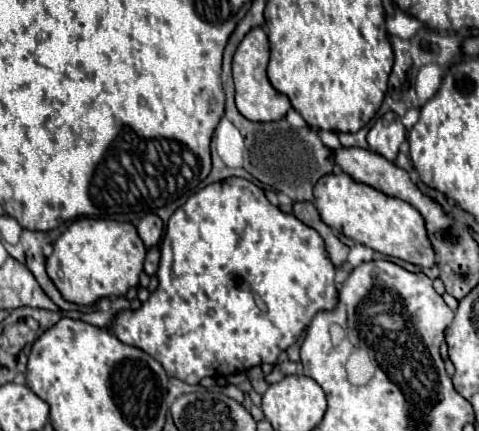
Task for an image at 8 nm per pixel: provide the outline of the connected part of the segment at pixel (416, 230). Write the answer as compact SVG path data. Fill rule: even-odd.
M327 174L315 184L315 206L321 220L347 238L391 258L405 260L421 268L435 266L435 248L427 238L425 218L409 202L385 196L383 192L355 182L349 174Z

